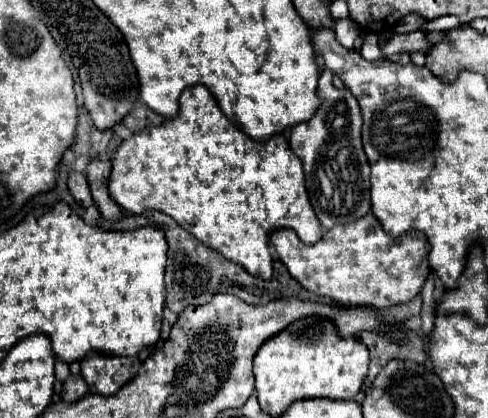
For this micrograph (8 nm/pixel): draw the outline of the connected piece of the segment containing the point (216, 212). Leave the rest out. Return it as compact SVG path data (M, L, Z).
M191 85L183 91L181 111L175 119L159 127L147 127L123 141L113 157L113 171L109 179L109 195L125 211L141 215L143 211L161 211L173 217L185 231L189 231L203 245L219 251L229 261L245 267L253 277L269 281L273 275L273 259L269 253L269 235L275 229L289 227L303 243L315 243L323 237L307 197L303 165L289 149L283 135L267 141L255 141L241 133L219 109L215 97L205 85Z

